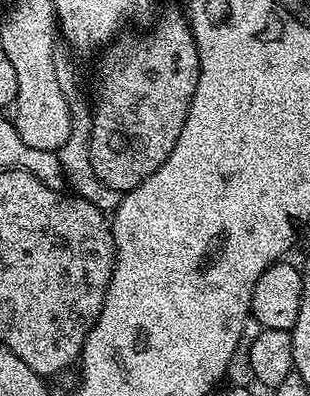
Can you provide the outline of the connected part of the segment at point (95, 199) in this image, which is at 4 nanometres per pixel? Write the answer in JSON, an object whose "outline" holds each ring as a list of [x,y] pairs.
{"outline":[[[55,38],[53,43],[53,66],[56,75],[60,77],[62,94],[66,97],[69,114],[71,115],[70,135],[68,135],[66,143],[57,150],[59,163],[62,164],[65,184],[75,196],[81,197],[84,201],[91,203],[92,206],[98,207],[103,213],[110,213],[120,205],[123,194],[117,192],[116,189],[106,187],[106,185],[94,175],[94,167],[93,164],[90,163],[89,145],[89,135],[92,130],[92,107],[89,101],[87,103],[78,85],[74,59],[76,59],[76,57],[69,43],[65,41],[64,38]]]}

